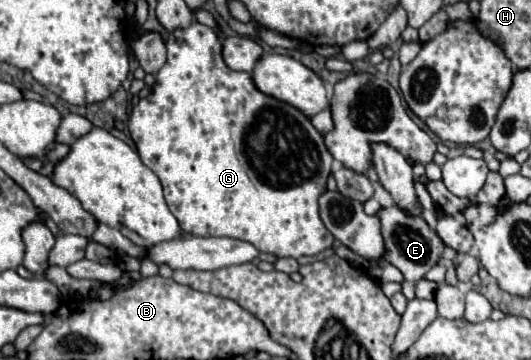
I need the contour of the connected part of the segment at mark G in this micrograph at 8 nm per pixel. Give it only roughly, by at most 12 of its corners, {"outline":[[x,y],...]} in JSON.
{"outline":[[168,34],[128,128],[182,232],[290,258],[330,248],[334,158]]}

